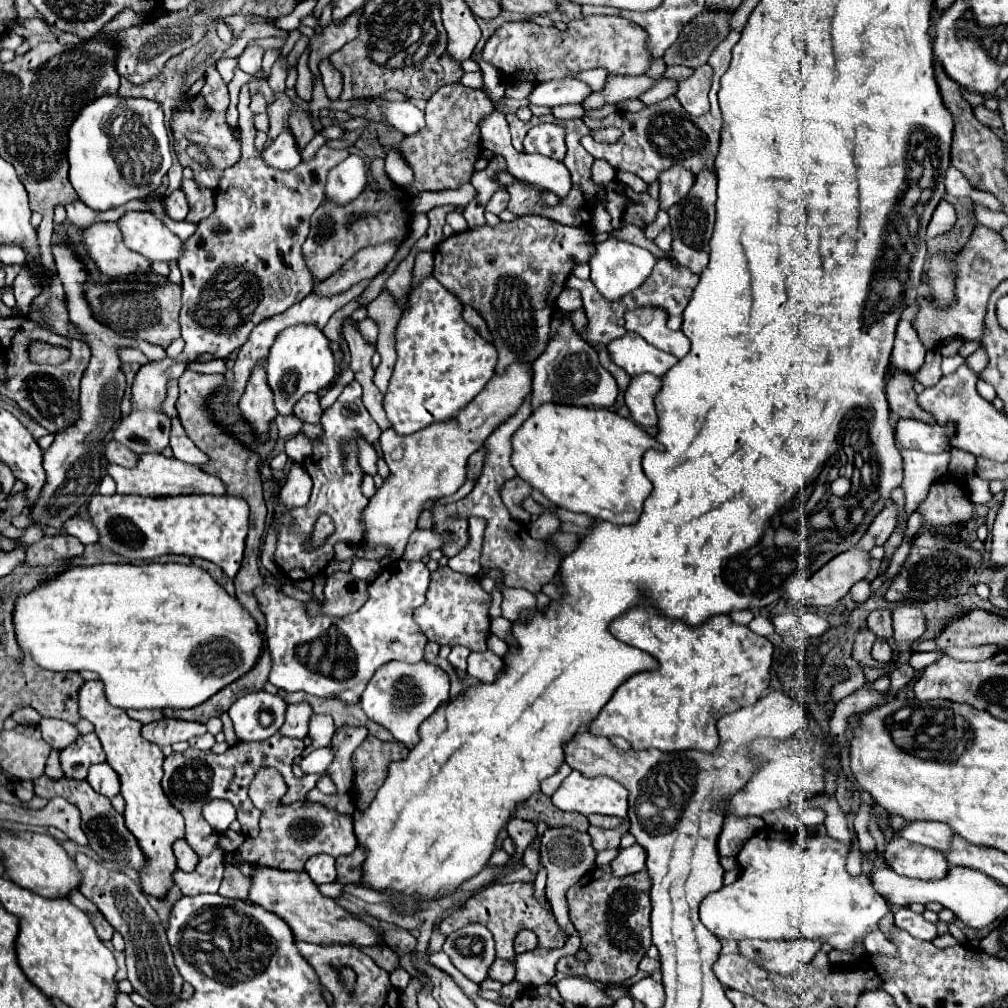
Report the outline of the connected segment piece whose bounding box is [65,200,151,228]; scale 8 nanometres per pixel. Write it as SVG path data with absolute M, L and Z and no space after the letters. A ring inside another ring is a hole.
M80 200L67 205L65 209L68 222L80 228L86 228L98 222L117 222L119 218L129 211L151 212L151 208L142 200L132 200L105 212L94 211Z

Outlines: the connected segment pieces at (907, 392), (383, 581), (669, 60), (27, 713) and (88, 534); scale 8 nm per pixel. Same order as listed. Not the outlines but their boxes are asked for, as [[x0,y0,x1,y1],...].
[[886,369,934,423],[254,559,430,705],[664,11,732,69],[12,707,42,725],[54,517,98,545]]

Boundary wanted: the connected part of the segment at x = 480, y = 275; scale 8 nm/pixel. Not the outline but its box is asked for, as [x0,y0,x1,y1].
[434,217,594,373]

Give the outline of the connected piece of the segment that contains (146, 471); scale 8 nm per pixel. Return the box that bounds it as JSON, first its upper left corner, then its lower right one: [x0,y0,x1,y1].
[106,453,226,497]

